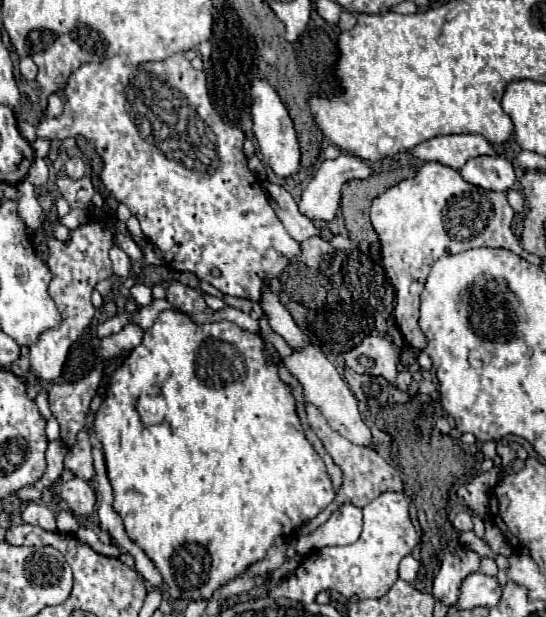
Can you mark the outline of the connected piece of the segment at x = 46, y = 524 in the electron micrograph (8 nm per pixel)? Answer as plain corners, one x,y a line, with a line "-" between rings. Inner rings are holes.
28,503
22,511
22,521
30,523
30,525
38,525
46,531
56,531
56,519
54,513
46,507
46,505
38,505
38,503

